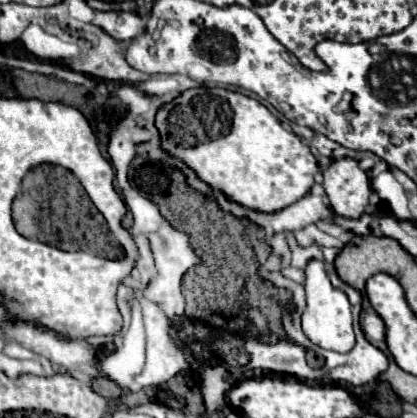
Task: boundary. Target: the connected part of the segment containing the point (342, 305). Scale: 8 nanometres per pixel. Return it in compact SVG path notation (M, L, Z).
M311 259L305 267L305 295L307 295L307 309L305 309L305 321L303 323L303 333L311 339L311 343L331 349L331 351L351 351L355 345L355 335L353 335L353 319L351 319L351 305L349 299L343 291L335 289L329 283L329 277L325 273L323 261Z

